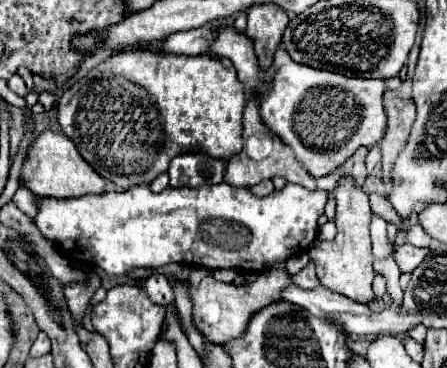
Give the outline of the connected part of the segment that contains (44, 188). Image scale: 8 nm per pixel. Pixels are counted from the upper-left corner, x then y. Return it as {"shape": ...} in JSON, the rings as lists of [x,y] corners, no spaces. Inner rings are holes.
{"shape":[[[44,131],[36,137],[28,161],[22,167],[20,175],[26,183],[26,187],[34,195],[50,195],[56,199],[70,199],[70,197],[82,197],[82,195],[102,195],[106,181],[100,177],[78,153],[74,143],[64,137],[64,133],[58,131]]]}

